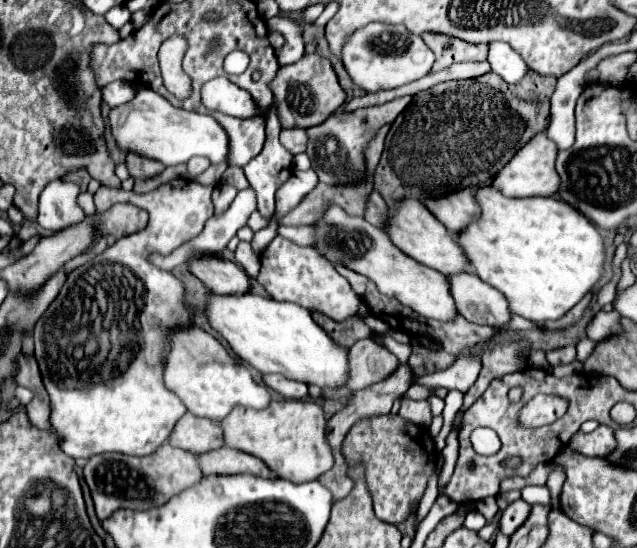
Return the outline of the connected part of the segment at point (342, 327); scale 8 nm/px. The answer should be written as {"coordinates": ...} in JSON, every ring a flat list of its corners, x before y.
{"coordinates":[[312,312,314,316,314,322,324,328,328,332,328,336,338,344,338,346,352,346,354,342,362,340,362,338,368,338,372,332,368,326,362,324,360,318,348,318,344,322,334,322,330,320,328,316,320,314,320,312]]}

